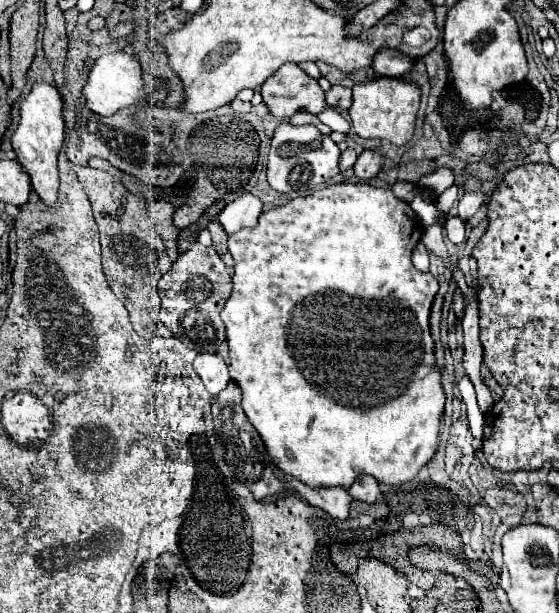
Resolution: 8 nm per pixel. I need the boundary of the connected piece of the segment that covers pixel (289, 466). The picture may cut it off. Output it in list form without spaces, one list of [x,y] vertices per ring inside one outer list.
[[[340,182],[304,198],[294,198],[284,206],[266,210],[254,228],[238,230],[228,238],[228,250],[234,256],[232,294],[222,310],[230,346],[230,376],[242,388],[242,410],[252,426],[262,436],[270,456],[278,462],[284,474],[308,486],[344,486],[348,488],[358,476],[370,474],[384,484],[404,484],[412,480],[418,470],[434,456],[438,446],[440,420],[444,414],[446,394],[442,388],[442,374],[434,356],[434,342],[428,330],[428,314],[438,292],[438,280],[430,272],[420,272],[412,266],[412,248],[422,238],[424,226],[414,210],[392,194],[390,188],[376,188],[370,184]]]

